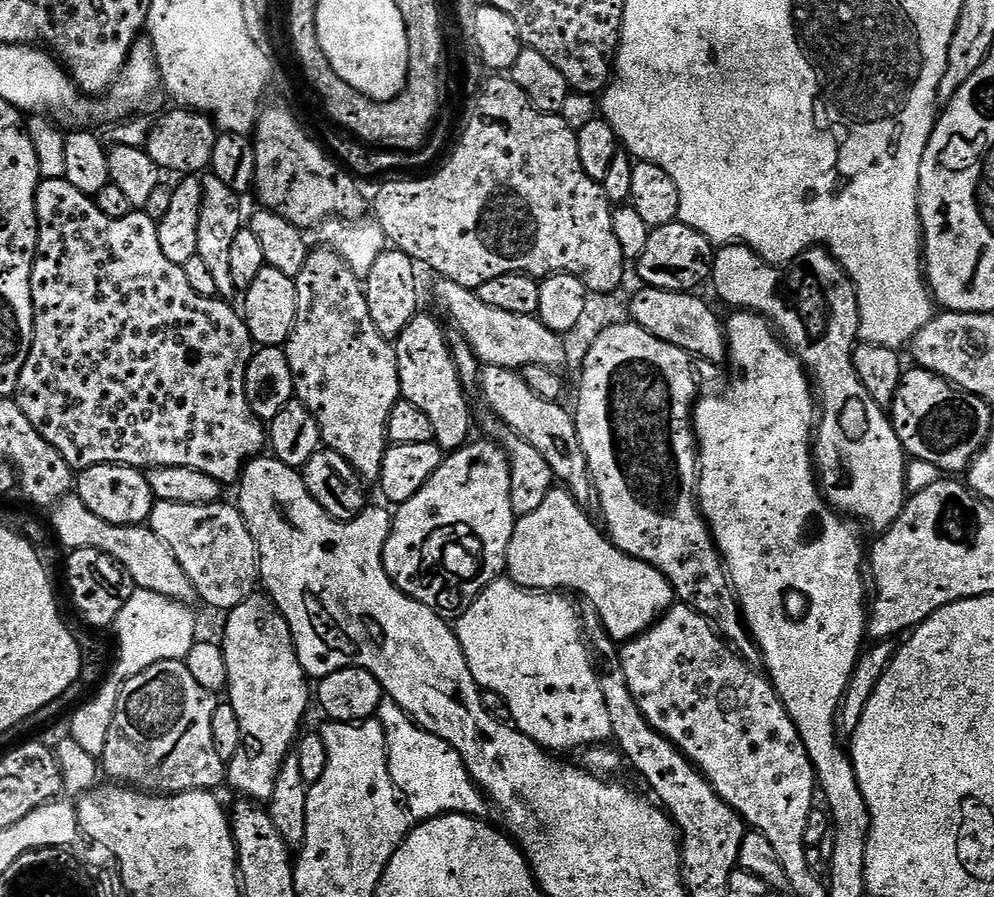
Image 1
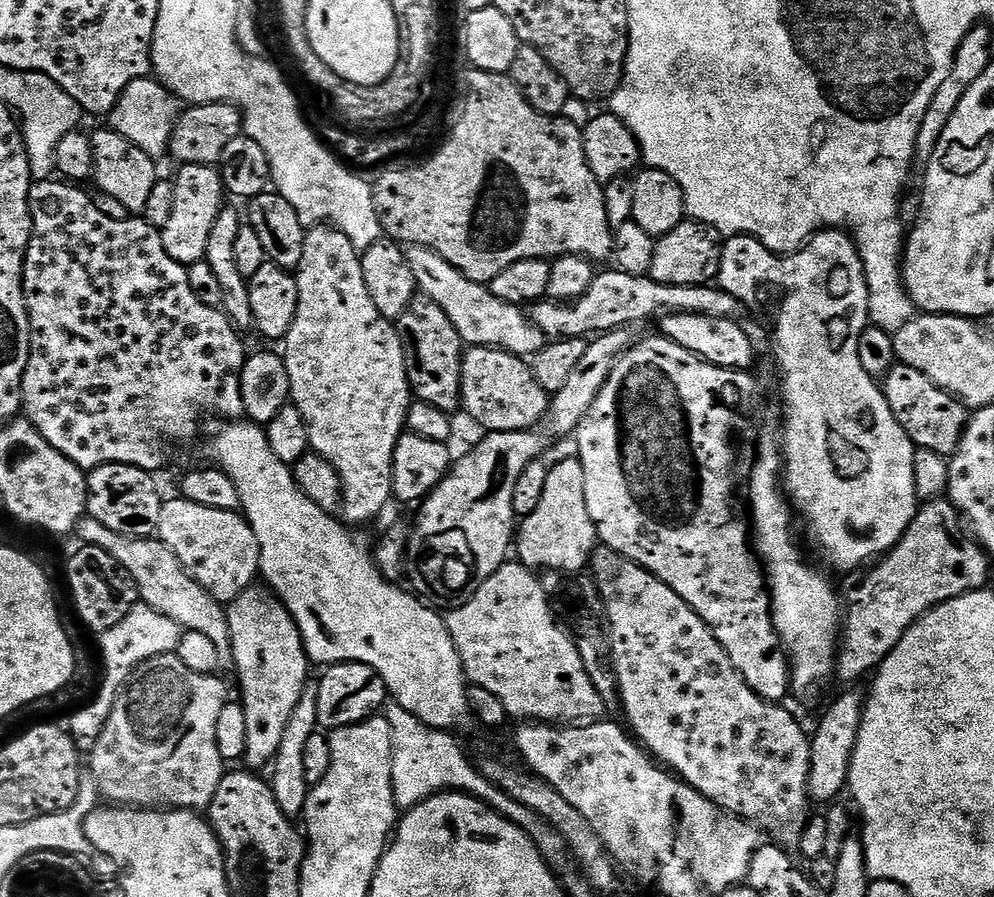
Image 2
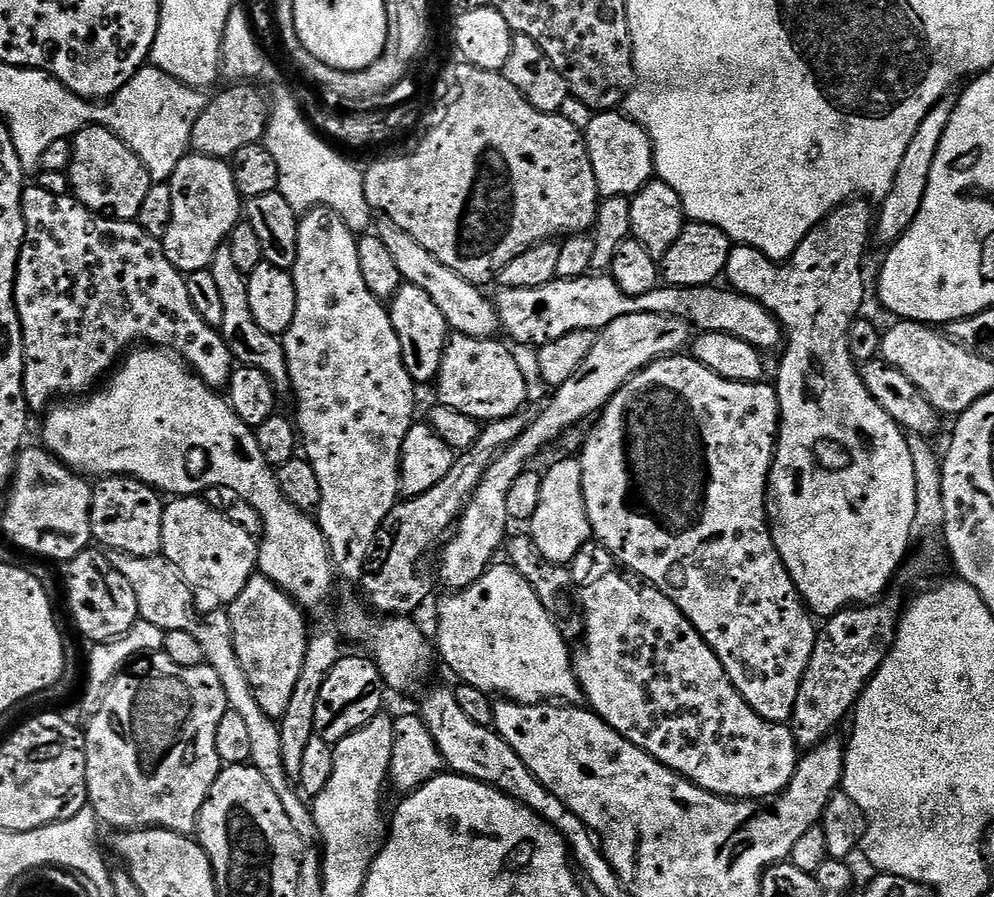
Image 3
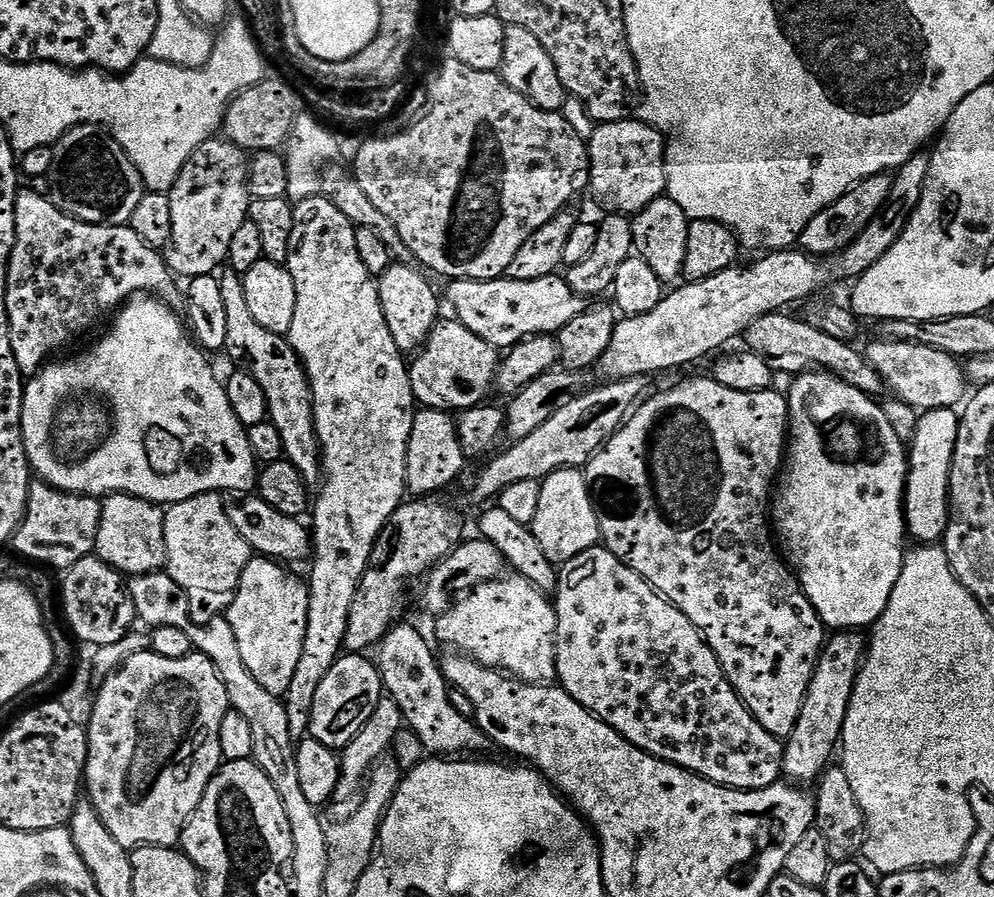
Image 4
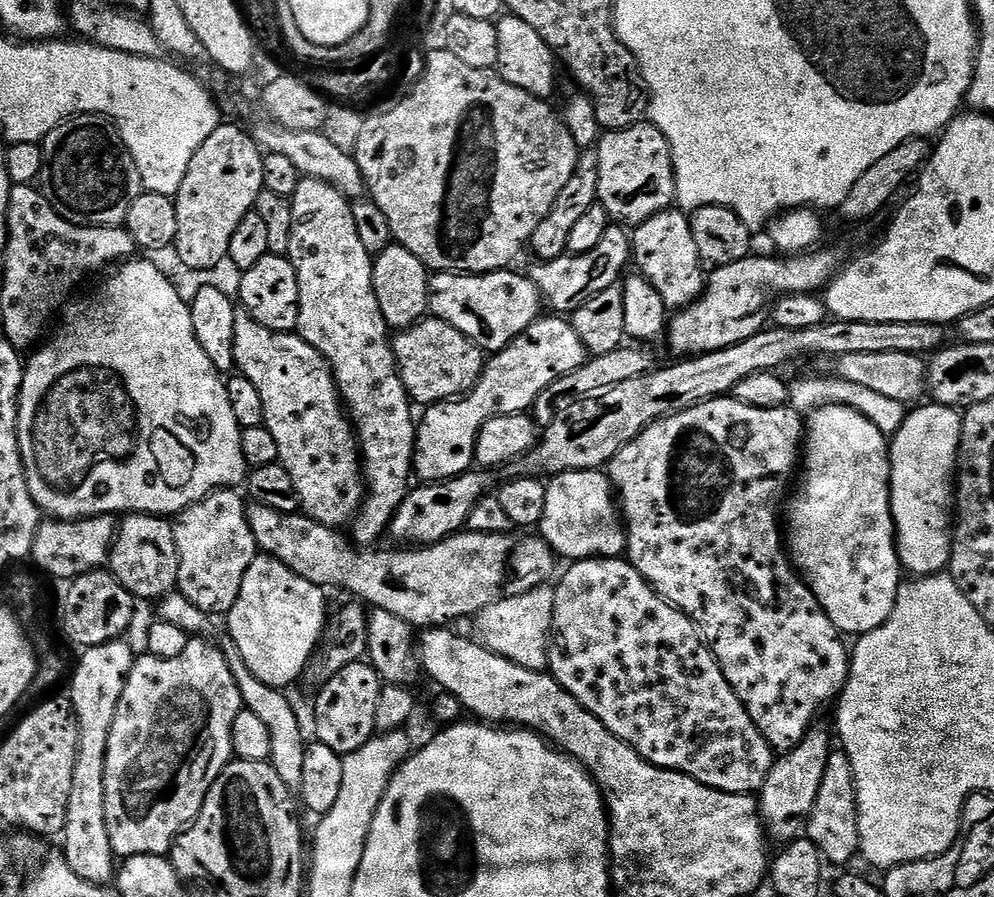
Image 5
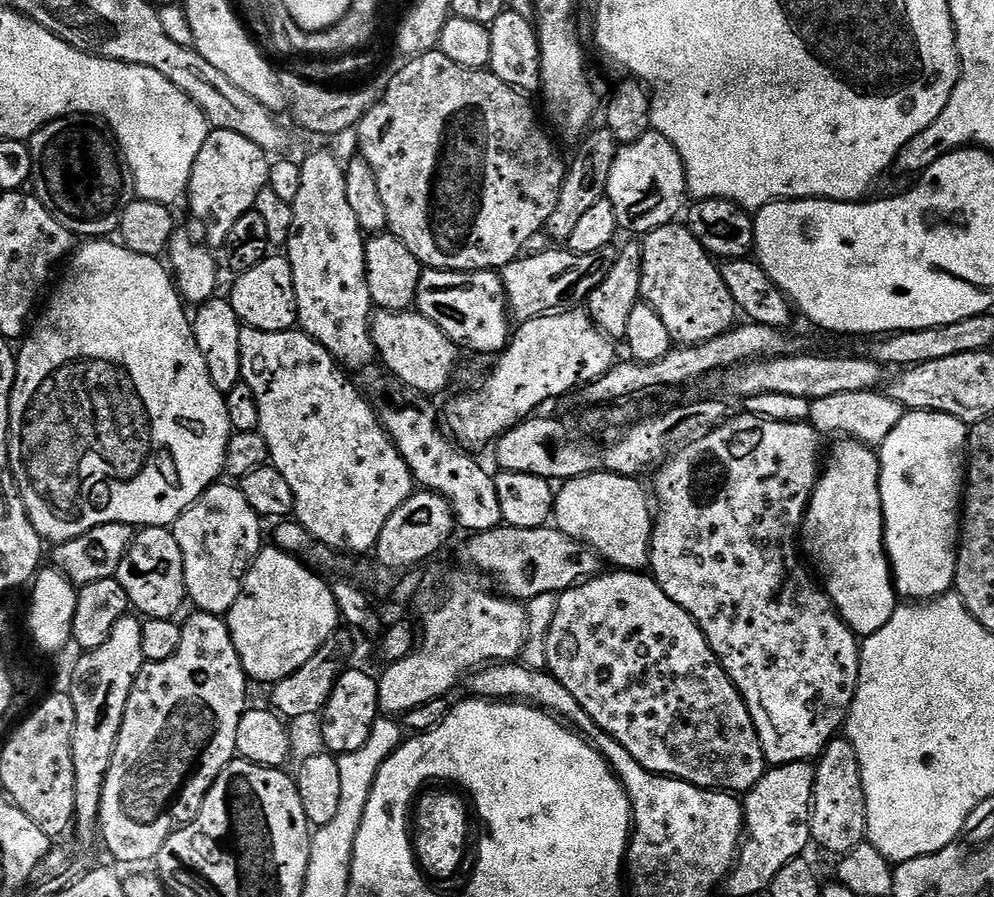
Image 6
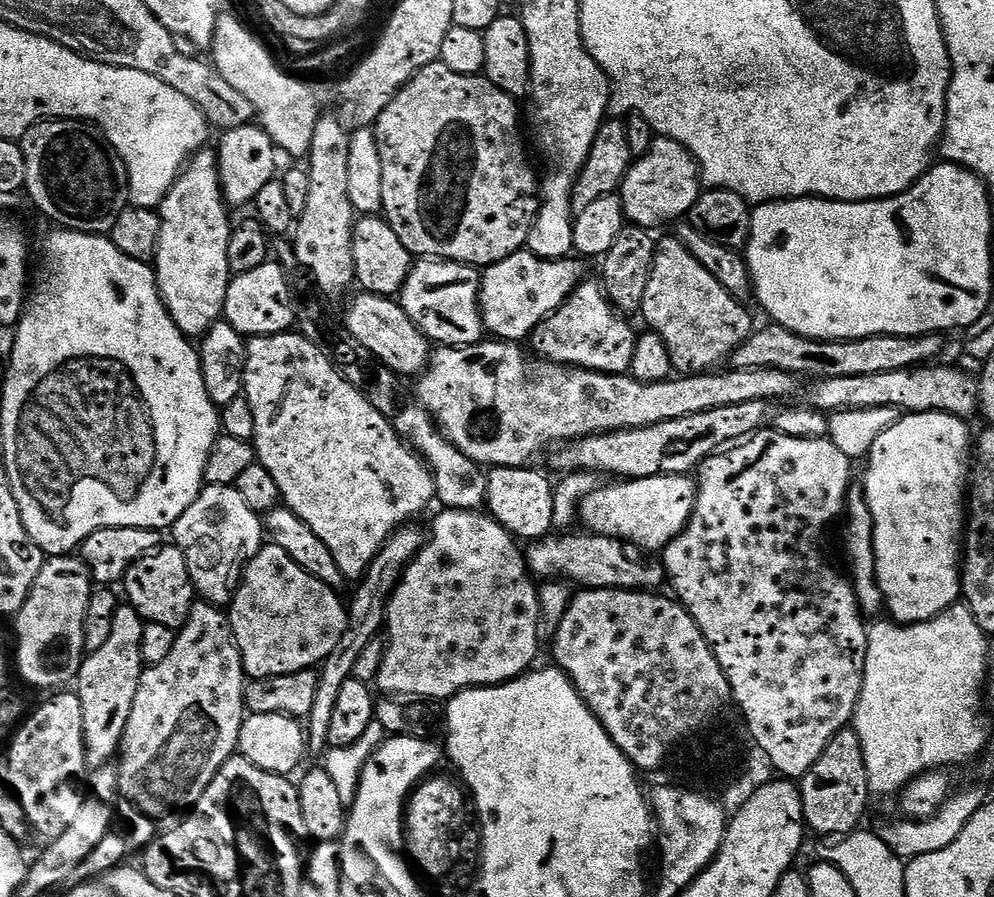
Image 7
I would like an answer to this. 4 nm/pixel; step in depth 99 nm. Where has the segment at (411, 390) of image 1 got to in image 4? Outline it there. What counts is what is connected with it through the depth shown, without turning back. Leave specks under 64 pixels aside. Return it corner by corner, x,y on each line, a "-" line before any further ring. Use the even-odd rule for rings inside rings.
393,262
378,277
382,314
386,314
386,326
390,326
390,334
394,338
398,350
405,354
412,354
423,348
442,316
440,313
441,297
440,300
436,297
431,282
427,280
429,277
419,267
413,267

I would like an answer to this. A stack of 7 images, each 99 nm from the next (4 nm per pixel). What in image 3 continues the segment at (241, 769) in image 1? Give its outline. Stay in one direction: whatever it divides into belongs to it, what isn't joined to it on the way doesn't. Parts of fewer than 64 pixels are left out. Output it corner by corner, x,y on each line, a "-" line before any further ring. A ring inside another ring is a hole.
259,574
246,582
246,590
242,590
242,594
232,600
227,613
234,634
234,650
238,654
238,662
242,662
242,670
246,670
254,698
271,720
279,721
286,714
286,706
290,706
290,697
294,695
294,686
298,686
298,674
302,674
302,662
306,658
310,631
304,625
305,613
292,597

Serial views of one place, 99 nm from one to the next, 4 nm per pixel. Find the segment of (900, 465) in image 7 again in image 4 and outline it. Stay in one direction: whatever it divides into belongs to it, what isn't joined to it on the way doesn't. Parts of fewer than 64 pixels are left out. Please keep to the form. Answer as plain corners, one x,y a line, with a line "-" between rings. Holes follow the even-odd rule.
935,408
924,412
910,441
908,485
904,487
904,523
909,537
924,544
943,541
950,515
950,474
958,442
961,413
956,408

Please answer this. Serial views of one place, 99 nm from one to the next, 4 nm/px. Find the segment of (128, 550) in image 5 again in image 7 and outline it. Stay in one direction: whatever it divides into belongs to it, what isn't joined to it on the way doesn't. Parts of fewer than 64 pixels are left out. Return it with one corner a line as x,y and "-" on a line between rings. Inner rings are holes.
161,546
147,552
130,566
122,581
122,589
127,603
149,624
161,624
174,629
181,629
192,612
192,605
197,599
196,587
188,573
188,563
182,550
175,546

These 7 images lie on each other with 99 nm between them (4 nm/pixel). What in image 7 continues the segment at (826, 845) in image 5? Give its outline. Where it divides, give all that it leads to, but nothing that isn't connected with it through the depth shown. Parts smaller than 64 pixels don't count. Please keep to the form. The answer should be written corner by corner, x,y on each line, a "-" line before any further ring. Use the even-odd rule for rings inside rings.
855,727
844,728
822,750
822,758
810,766
808,773
798,784
802,798
804,822
824,838
843,838
861,827
860,819
868,812
868,775
866,758
862,754
862,742

